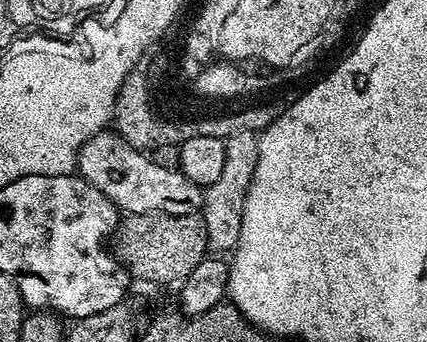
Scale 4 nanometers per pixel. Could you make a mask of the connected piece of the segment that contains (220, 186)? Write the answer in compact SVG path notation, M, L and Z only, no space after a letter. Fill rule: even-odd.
M239 131L224 139L224 168L217 181L209 185L203 193L203 228L207 234L207 245L212 252L230 253L235 250L237 237L241 231L241 213L245 203L245 193L252 180L257 163L259 141L256 132Z

